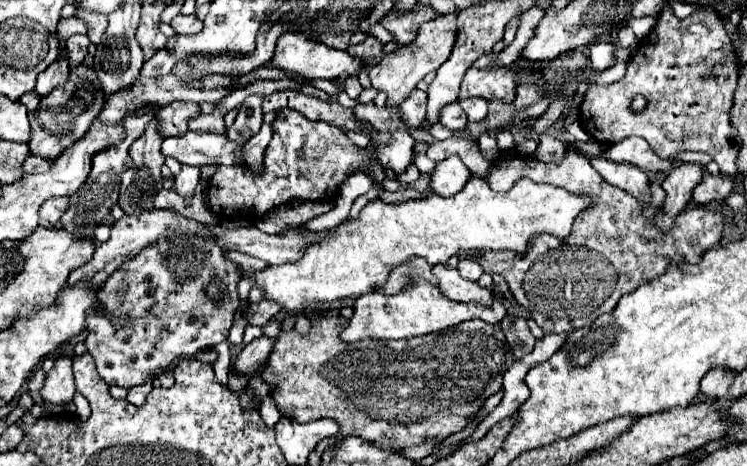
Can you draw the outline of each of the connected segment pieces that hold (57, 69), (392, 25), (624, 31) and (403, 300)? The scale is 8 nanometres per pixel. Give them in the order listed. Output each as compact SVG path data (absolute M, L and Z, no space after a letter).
M64 49L64 55L60 59L56 59L46 71L42 71L36 79L36 93L40 97L46 97L52 89L56 89L58 85L64 85L66 79L68 79L70 71L68 71L68 61L66 61L66 49Z
M414 5L412 11L408 13L390 13L382 19L382 25L394 35L394 41L398 41L400 45L408 45L414 41L414 35L418 31L418 27L422 25L422 21L432 21L436 19L440 13L430 9L430 7L422 7L422 5Z
M629 25L624 26L618 32L618 42L621 47L628 48L631 45L637 44L637 37Z
M414 279L396 295L370 293L362 295L354 301L354 315L348 325L342 329L340 339L344 343L354 343L362 339L410 339L418 335L428 335L432 331L442 331L446 327L458 325L468 319L482 319L486 323L498 323L506 315L506 309L498 299L494 299L492 307L482 307L476 303L458 303L446 299L438 287L430 285L424 279Z

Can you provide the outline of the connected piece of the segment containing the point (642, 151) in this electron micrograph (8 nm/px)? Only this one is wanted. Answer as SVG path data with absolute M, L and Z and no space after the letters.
M630 137L620 141L618 145L608 145L602 157L608 157L610 161L616 161L616 163L632 163L642 171L652 171L652 173L658 173L658 171L668 173L674 167L674 161L658 159L644 143L642 137Z

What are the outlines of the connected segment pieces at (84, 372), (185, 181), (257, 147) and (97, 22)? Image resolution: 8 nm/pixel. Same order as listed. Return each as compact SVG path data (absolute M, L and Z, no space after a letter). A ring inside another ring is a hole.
M88 353L74 357L74 379L76 379L76 389L80 389L82 395L86 395L92 401L98 395L110 395L106 381L100 379L94 367L94 359Z
M182 165L182 171L174 177L174 187L172 187L172 189L174 189L180 197L184 197L186 203L190 203L192 197L194 197L198 179L200 179L200 169L198 169L198 167Z
M264 123L262 129L260 129L256 135L252 135L252 137L248 139L248 143L242 147L242 151L244 151L244 161L246 161L246 165L248 165L252 171L262 171L262 169L264 169L264 165L262 165L262 155L264 155L266 145L270 143L270 139L272 139L272 127L270 127L268 123Z
M76 5L76 17L82 17L88 23L90 42L94 45L100 45L102 37L104 37L104 31L106 31L106 25L108 25L106 15L100 15L96 11L94 13L92 11L82 11L82 7Z

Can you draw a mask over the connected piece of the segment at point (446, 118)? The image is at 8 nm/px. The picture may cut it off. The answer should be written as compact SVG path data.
M452 103L450 107L446 107L446 111L442 111L440 123L442 123L444 127L448 127L450 131L460 131L460 129L466 127L468 119L466 119L462 107L460 107L458 103Z

